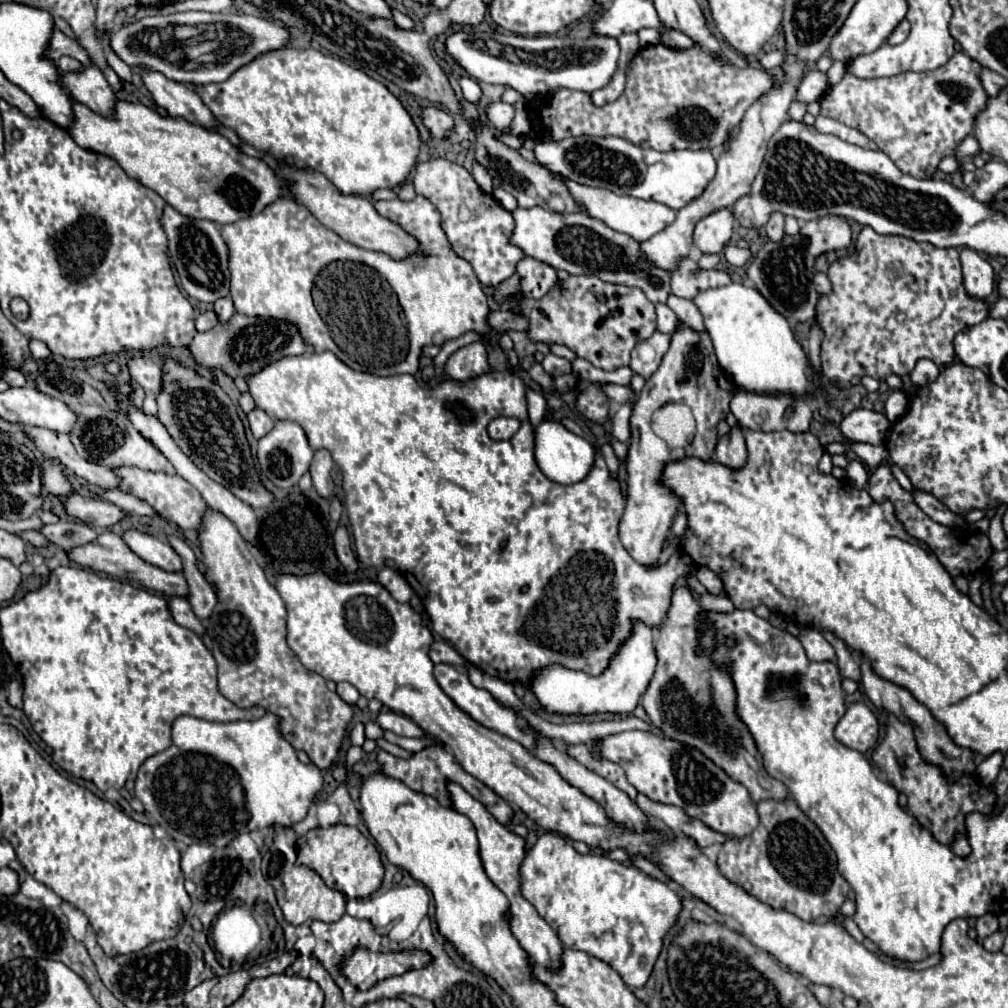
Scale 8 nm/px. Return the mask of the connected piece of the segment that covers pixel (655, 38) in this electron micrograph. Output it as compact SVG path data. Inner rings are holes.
M642 28L638 36L640 36L640 48L660 42L660 30L654 30L654 28Z

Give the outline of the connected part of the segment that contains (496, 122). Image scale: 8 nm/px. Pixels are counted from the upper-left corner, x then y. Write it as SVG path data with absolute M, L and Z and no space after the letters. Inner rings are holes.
M506 102L490 104L488 110L486 110L486 118L488 118L488 122L490 122L494 128L500 128L500 130L508 132L510 120L514 118L514 106L510 106L510 104L506 104Z

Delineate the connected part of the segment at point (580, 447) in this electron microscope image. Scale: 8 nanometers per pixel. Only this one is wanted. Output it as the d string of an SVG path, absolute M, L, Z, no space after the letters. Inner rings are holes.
M544 420L536 428L534 458L538 462L538 468L544 472L544 476L548 476L552 482L558 482L558 484L576 484L576 482L584 480L588 476L588 472L592 470L594 456L596 456L596 452L592 448L592 444L586 442L584 438L572 434L570 430L566 430L560 422Z

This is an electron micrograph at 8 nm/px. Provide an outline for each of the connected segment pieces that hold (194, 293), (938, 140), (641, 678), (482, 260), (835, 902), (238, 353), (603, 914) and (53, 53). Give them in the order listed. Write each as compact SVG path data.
M172 206L164 208L162 224L170 242L170 256L178 270L182 288L188 296L200 302L216 302L230 294L230 270L228 270L228 246L220 236L220 230L210 220L196 220L182 216Z
M956 52L944 66L928 72L902 72L880 80L860 80L858 76L846 72L844 78L838 84L828 86L828 92L820 98L820 112L866 134L904 174L914 178L930 178L938 170L940 160L954 156L962 140L972 134L976 112L988 104L988 94L980 84L980 72L982 64L964 52Z
M640 620L632 626L632 636L620 644L620 652L612 656L608 668L600 676L588 676L586 672L576 672L564 668L562 664L550 664L534 672L530 680L530 690L536 694L540 704L548 712L558 714L594 714L594 712L634 712L642 692L656 668L656 652L652 646L652 630Z
M444 158L422 162L414 170L414 186L416 194L428 198L438 208L442 214L442 230L446 232L454 252L472 264L478 280L484 286L496 288L508 276L512 276L512 272L516 272L516 264L524 252L510 244L514 218L494 198L478 188L464 166Z
M792 798L782 802L758 802L760 824L742 838L728 838L718 852L722 874L740 884L746 892L772 908L794 912L806 922L820 916L832 916L846 900L850 886L836 868L836 854L818 830L818 826L796 806Z
M234 314L228 322L216 324L216 328L196 334L192 344L190 344L192 356L198 364L206 368L216 368L222 366L222 370L230 376L250 376L260 372L266 364L280 360L282 356L300 356L310 352L308 344L304 344L304 338L300 336L296 324L286 322L286 320L276 320L276 318L250 318L244 314Z
M552 832L542 834L522 862L522 894L550 924L566 948L582 950L588 956L604 960L622 976L630 990L642 988L646 984L662 950L662 938L676 922L682 908L678 894L668 888L668 884L646 876L638 868L622 866L608 856L578 854L564 836Z
M54 30L54 32L52 32L52 40L48 42L48 48L46 48L46 52L44 52L44 58L56 62L56 60L58 60L60 56L64 56L64 54L80 60L84 66L90 64L88 54L86 54L84 48L80 48L72 38L68 38L66 34L62 34L60 30Z

